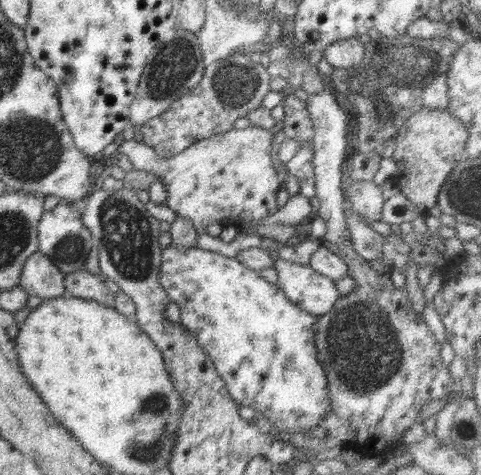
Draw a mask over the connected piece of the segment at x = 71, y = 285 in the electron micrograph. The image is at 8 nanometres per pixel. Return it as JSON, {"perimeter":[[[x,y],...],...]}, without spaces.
{"perimeter":[[[87,270],[64,274],[64,288],[66,294],[73,297],[93,300],[112,308],[115,305],[115,293],[105,286],[104,281]]]}

